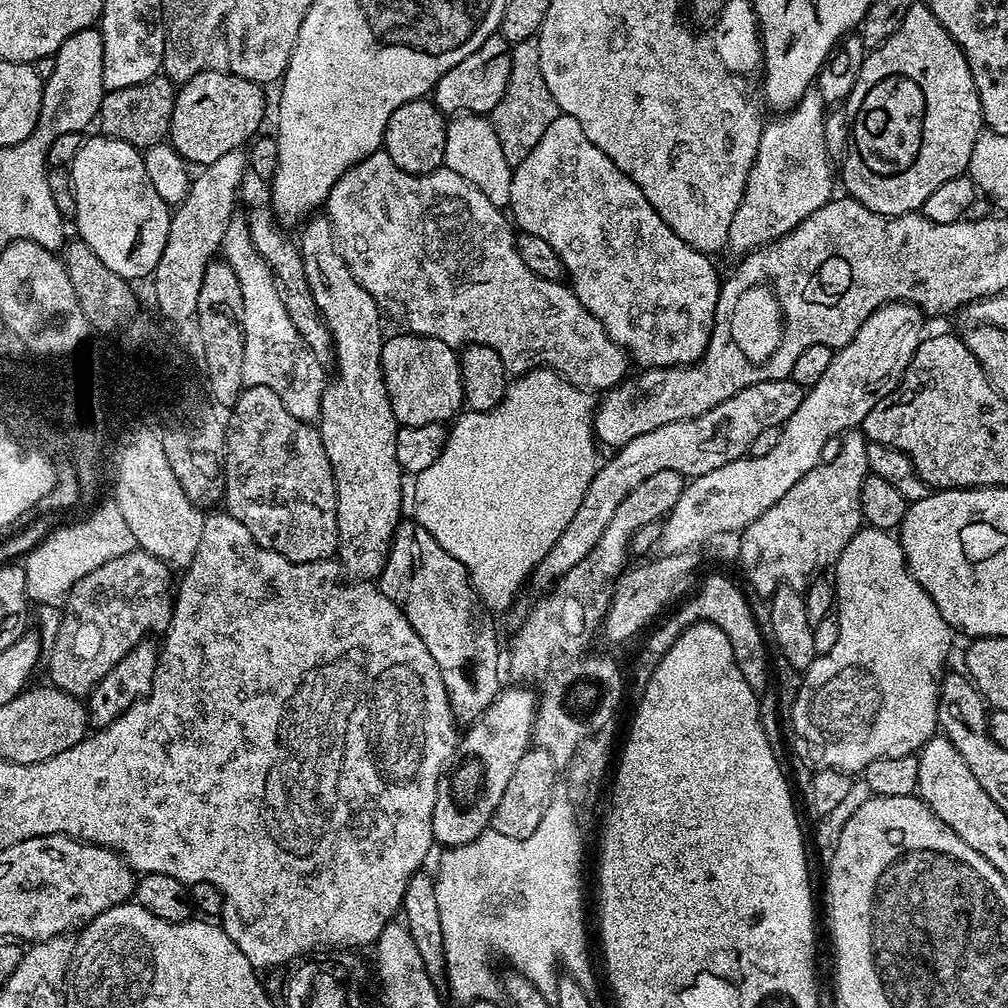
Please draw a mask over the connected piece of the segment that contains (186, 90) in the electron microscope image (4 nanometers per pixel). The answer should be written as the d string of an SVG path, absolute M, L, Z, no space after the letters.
M205 70L194 74L194 78L187 80L176 93L167 139L189 165L203 166L218 162L222 154L243 149L261 131L264 92L265 89L253 80L227 70Z

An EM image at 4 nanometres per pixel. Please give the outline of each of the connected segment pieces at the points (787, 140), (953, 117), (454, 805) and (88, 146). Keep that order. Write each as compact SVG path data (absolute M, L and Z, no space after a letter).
M809 90L793 108L777 115L777 120L765 123L744 197L730 224L731 251L747 254L782 238L833 199L834 161L828 156L824 141L825 115L826 105L819 91Z
M924 2L910 6L900 29L890 34L882 46L869 51L843 110L848 115L848 151L844 153L839 179L844 179L845 193L851 199L883 216L919 213L938 186L965 175L970 154L976 152L976 140L985 127L982 102L966 54Z
M528 686L512 687L516 688L505 687L481 716L467 725L465 732L468 733L459 737L458 755L451 765L450 774L445 775L438 786L432 815L432 838L437 845L444 844L445 849L469 844L489 831L502 793L509 785L522 754L526 754L533 743L537 693Z
M96 134L93 140L85 139L80 145L78 154L70 165L72 185L76 195L76 215L74 223L79 239L83 240L103 264L110 266L114 274L118 274L129 282L147 281L153 275L162 258L162 250L166 250L166 238L170 234L172 212L170 206L158 196L146 174L144 157L141 149L130 146L126 142L116 140L112 136Z

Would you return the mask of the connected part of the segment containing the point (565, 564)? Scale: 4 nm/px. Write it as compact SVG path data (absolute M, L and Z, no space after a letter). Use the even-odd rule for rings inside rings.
M791 378L758 382L754 386L746 386L742 390L738 390L738 394L726 398L726 402L706 410L706 414L695 416L689 420L666 422L666 426L658 426L658 430L650 430L650 434L638 434L638 438L630 438L630 442L615 449L611 453L612 457L609 460L607 457L601 463L590 486L586 486L586 494L582 494L582 506L578 506L574 518L570 518L570 526L566 526L566 530L560 535L558 542L554 542L554 546L546 554L546 558L542 558L542 562L533 570L530 584L536 588L548 590L570 570L574 570L574 566L578 566L578 562L582 562L582 558L586 558L590 550L598 544L598 538L602 538L602 530L606 530L606 526L610 526L610 518L614 518L614 510L620 505L622 498L626 498L626 494L630 494L630 490L634 490L642 482L646 482L646 478L650 478L650 474L658 474L658 470L674 470L679 476L691 478L710 474L710 470L718 470L718 466L726 466L726 462L745 459L749 455L754 438L758 438L758 434L762 434L762 430L783 425L784 421L790 418L790 414L794 414L794 410L798 410L804 394L805 389L793 382Z

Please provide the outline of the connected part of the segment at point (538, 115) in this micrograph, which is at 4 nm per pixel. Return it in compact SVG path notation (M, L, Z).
M539 39L523 40L511 45L510 82L506 86L506 94L502 94L502 102L494 106L490 114L494 134L498 134L498 142L502 142L502 154L509 165L515 166L538 146L538 138L546 134L546 126L561 115L561 110L554 102L550 90L546 90L546 78L542 78L542 54Z

